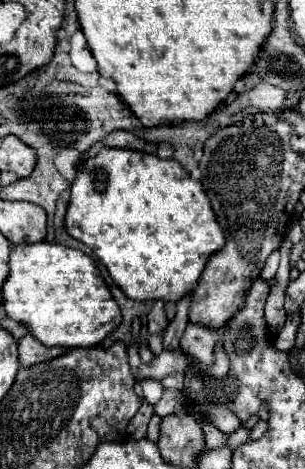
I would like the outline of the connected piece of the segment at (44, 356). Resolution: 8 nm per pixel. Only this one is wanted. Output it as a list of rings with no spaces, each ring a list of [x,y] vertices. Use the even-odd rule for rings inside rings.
[[[26,333],[18,341],[18,359],[20,359],[22,367],[30,367],[34,363],[42,363],[42,361],[48,361],[48,359],[54,359],[54,357],[62,355],[64,351],[66,351],[64,347],[46,347],[46,345],[42,345],[30,333]]]

